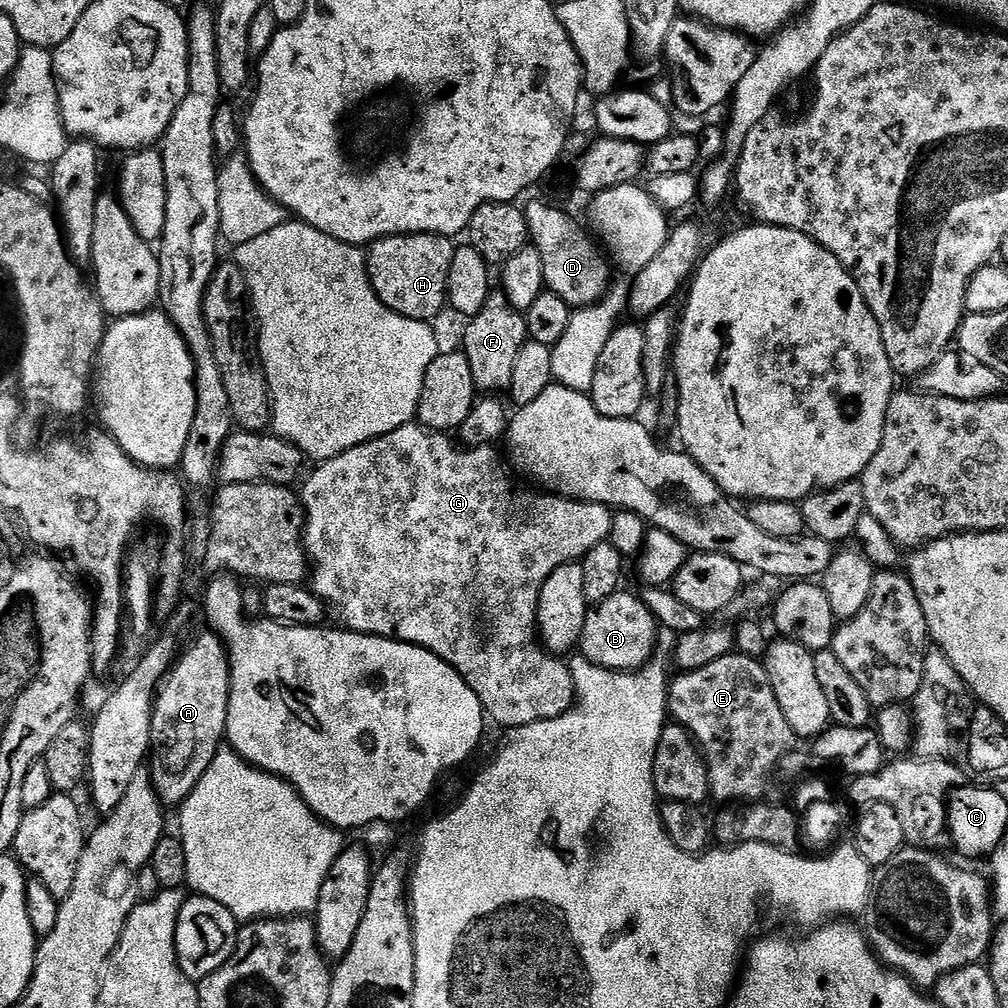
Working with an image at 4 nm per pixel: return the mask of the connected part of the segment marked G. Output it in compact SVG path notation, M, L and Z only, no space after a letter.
M413 422L362 446L354 446L354 450L346 450L346 454L338 454L338 458L317 463L313 467L316 469L307 473L308 481L306 476L303 481L304 492L302 491L302 535L310 565L311 591L315 592L333 613L336 611L337 618L341 620L339 623L347 631L362 632L365 636L381 636L387 640L400 640L403 644L417 644L418 647L430 650L438 658L445 660L462 677L466 686L470 686L470 690L478 694L478 702L482 702L487 719L491 723L493 720L494 723L501 724L504 730L553 720L574 707L576 683L571 667L538 643L536 615L543 583L550 578L554 570L558 570L564 564L583 561L584 555L594 550L594 546L607 541L614 515L613 509L607 504L595 504L589 500L570 500L567 496L545 494L540 490L523 492L522 489L516 488L515 482L508 477L509 469L502 456L500 461L495 447L466 448L457 446L454 440L452 445L451 439L453 440L451 435L433 432L431 428Z

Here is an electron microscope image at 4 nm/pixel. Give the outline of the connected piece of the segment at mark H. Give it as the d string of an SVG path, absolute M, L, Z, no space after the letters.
M415 232L409 236L383 236L381 240L374 240L366 248L368 277L372 289L390 310L411 320L435 321L435 316L448 304L448 275L453 251L454 244L449 237L435 236L429 232Z

